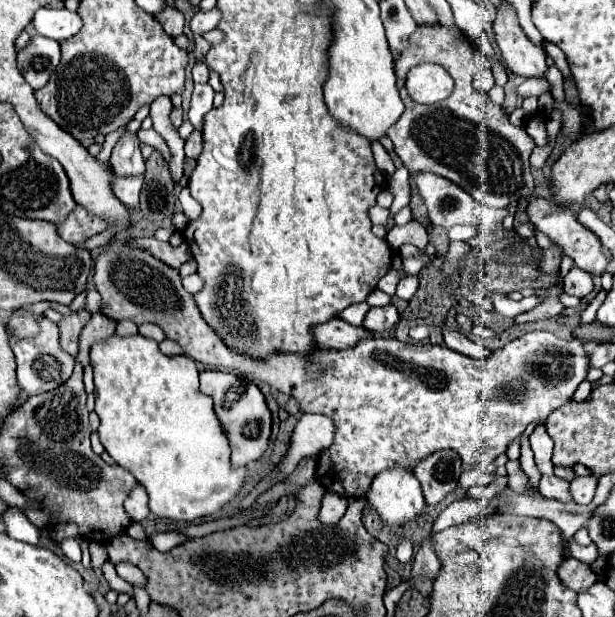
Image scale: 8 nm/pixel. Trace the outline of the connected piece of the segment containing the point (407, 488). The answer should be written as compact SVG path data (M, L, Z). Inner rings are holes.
M401 465L381 471L365 497L389 525L411 521L425 507L419 481Z

